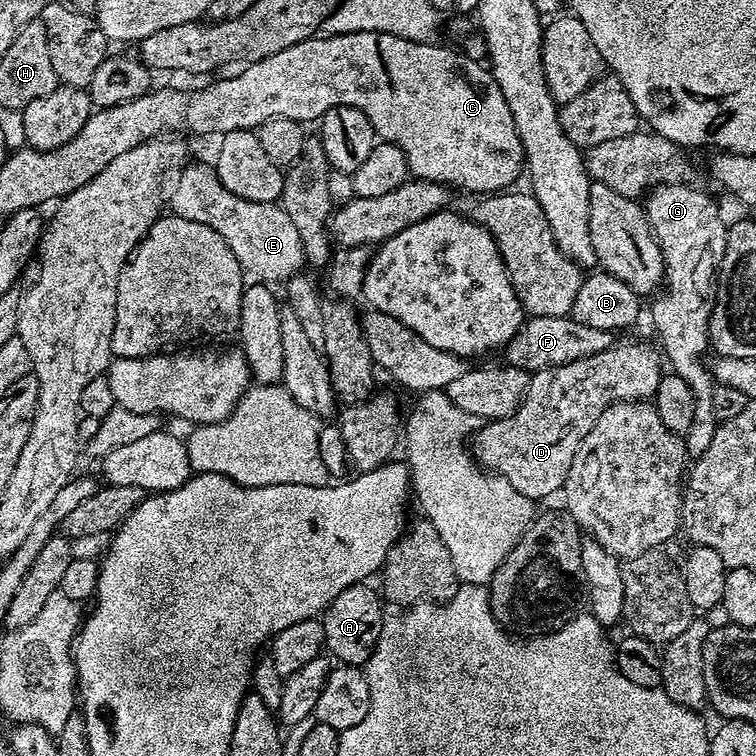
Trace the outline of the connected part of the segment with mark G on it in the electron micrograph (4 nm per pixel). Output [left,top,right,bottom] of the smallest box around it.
[642,184,728,458]

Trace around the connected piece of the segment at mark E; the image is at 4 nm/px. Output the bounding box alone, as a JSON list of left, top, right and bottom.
[168,164,306,284]

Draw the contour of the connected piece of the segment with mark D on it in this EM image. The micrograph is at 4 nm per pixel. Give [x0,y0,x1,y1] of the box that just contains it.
[470,340,662,502]

